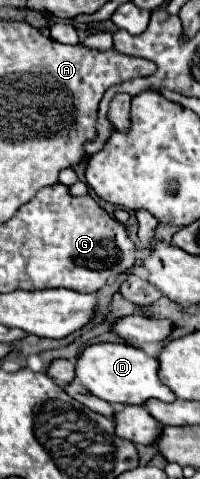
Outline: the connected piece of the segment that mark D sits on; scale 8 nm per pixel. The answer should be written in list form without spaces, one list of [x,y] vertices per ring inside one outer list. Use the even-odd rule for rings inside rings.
[[[101,342],[87,346],[75,364],[75,378],[97,398],[111,404],[143,404],[147,398],[173,402],[173,392],[157,376],[157,358],[123,342]]]

